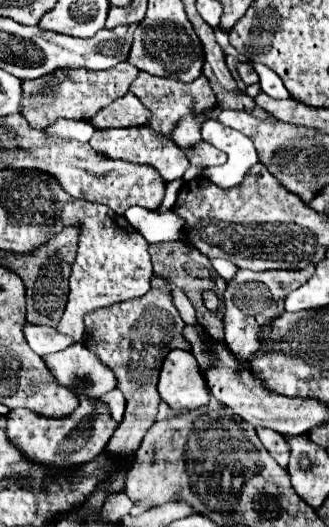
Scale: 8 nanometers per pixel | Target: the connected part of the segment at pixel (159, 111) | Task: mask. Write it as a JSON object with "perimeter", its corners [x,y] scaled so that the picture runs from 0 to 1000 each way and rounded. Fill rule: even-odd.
{"perimeter":[[[429,135],[416,142],[416,150],[398,157],[392,173],[404,173],[416,180],[416,188],[459,211],[459,226],[441,237],[453,237],[453,245],[502,256],[508,264],[520,264],[520,252],[532,249],[532,241],[556,218],[605,218],[660,199],[660,184],[647,180],[647,169],[635,165],[635,154],[623,146],[605,146],[587,157],[550,157],[550,154],[526,154],[526,150],[489,150],[477,142],[453,142],[453,139]]]}

